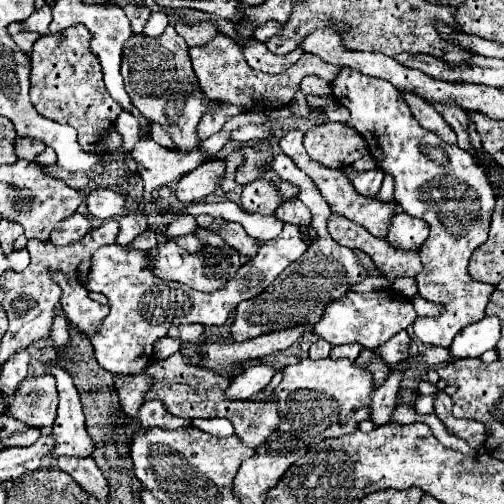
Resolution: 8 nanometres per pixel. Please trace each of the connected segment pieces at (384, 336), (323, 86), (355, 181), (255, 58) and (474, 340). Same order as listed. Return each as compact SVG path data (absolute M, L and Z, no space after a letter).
M392 288L376 292L348 292L348 296L342 296L340 300L334 300L328 306L328 312L324 312L324 320L320 320L320 324L316 324L314 330L332 346L358 342L364 348L378 348L394 334L408 328L414 320L416 310L412 302Z
M306 76L306 78L302 80L300 88L302 88L302 92L304 92L306 96L310 96L310 94L312 94L312 96L320 96L320 94L328 94L330 84L324 82L324 80L318 78L318 76Z
M354 168L344 170L346 178L352 182L352 186L364 194L364 196L376 196L380 186L382 186L382 178L384 172L382 170L372 170L372 172L356 172Z
M252 40L246 48L244 48L244 56L246 62L250 64L250 68L260 70L260 72L268 72L268 74L278 74L284 72L288 66L292 66L300 56L304 54L302 48L296 48L288 54L272 54L266 44Z
M484 316L476 324L470 324L464 330L460 330L450 350L456 358L478 358L498 344L502 336L500 330L502 322L498 316Z

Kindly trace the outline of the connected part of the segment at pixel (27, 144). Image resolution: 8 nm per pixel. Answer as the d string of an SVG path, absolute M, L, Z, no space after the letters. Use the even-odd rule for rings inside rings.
M16 138L16 154L18 154L18 158L34 162L34 156L40 154L42 150L44 150L44 144L40 140L18 140Z

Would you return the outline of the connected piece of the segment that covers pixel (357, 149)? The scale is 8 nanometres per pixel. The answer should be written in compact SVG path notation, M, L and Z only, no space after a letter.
M340 122L314 126L308 132L308 156L326 168L346 168L368 154L366 140Z

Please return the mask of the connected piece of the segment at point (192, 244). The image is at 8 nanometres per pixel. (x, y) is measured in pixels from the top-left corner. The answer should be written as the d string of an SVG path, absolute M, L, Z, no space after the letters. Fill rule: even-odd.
M188 234L188 236L178 236L178 238L172 238L178 246L186 248L188 252L200 252L206 244L196 236L196 234Z

